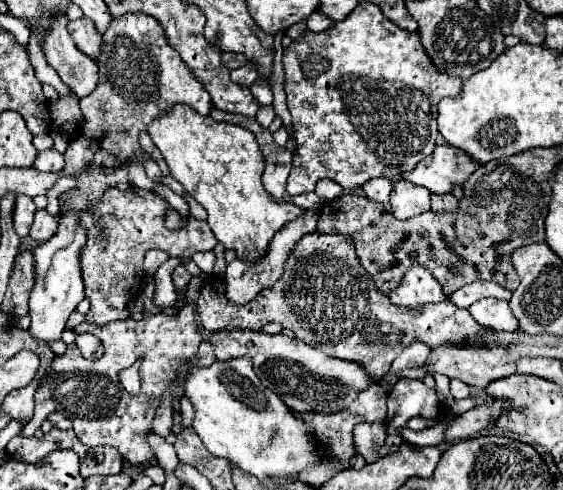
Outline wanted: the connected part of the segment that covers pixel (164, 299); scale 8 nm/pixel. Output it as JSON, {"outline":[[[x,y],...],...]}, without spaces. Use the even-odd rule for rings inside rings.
{"outline":[[[168,258],[158,268],[158,272],[156,272],[156,304],[158,306],[174,306],[176,304],[178,294],[176,294],[176,288],[172,284],[170,276],[172,276],[172,270],[180,264],[184,264],[182,258]]]}

